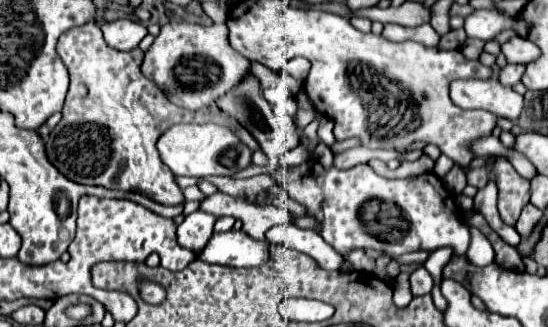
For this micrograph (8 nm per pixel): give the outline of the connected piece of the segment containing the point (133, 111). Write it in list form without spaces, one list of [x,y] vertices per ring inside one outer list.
[[[96,22],[64,32],[56,50],[70,72],[70,90],[62,110],[64,116],[46,142],[48,160],[66,174],[66,178],[80,184],[146,192],[154,202],[170,206],[184,202],[174,174],[158,156],[156,140],[174,124],[200,124],[200,110],[192,112],[172,104],[166,94],[140,72],[144,52],[140,48],[130,52],[110,48]]]

